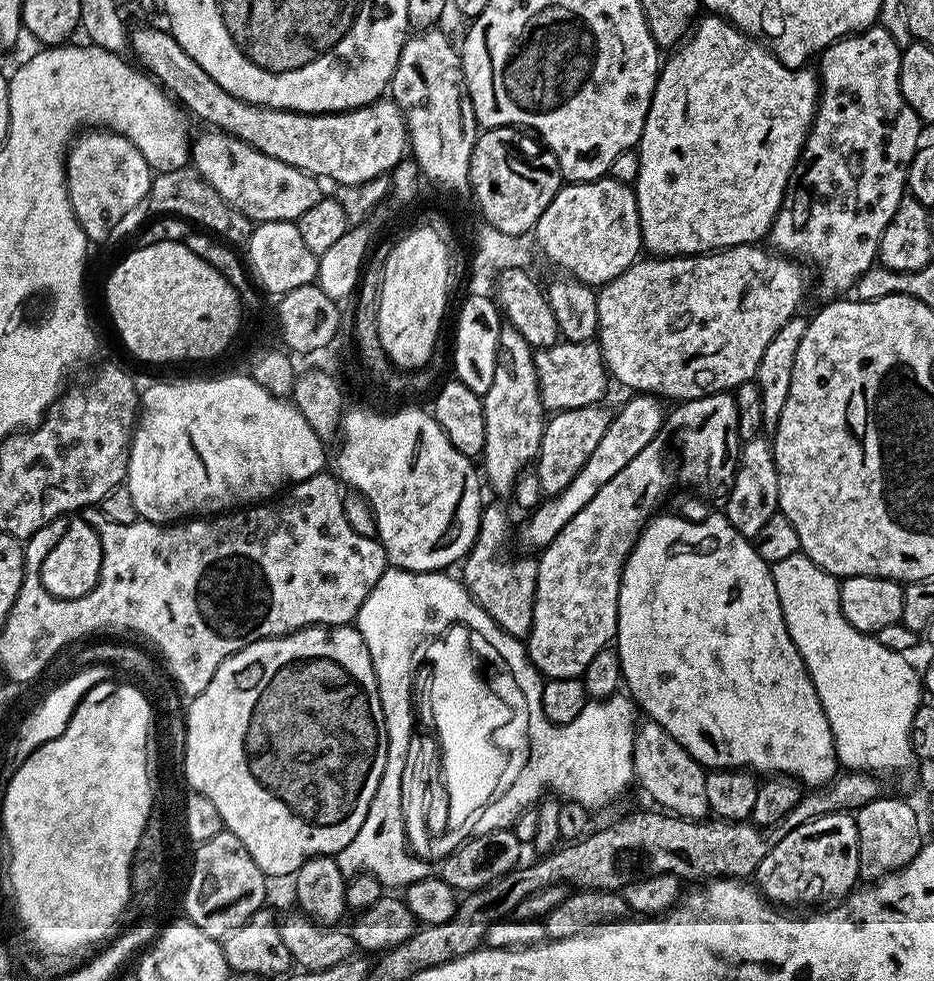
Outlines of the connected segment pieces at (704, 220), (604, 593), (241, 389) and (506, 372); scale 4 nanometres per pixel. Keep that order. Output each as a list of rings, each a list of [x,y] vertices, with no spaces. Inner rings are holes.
[[[704,14],[699,17],[698,23],[689,31],[688,35],[684,37],[682,43],[671,53],[672,57],[663,61],[660,69],[660,76],[656,79],[654,86],[654,94],[650,102],[650,110],[646,114],[646,122],[644,129],[640,135],[640,143],[638,151],[640,153],[640,165],[638,166],[638,174],[634,181],[634,191],[636,193],[636,201],[638,202],[638,218],[640,219],[640,242],[645,249],[648,248],[653,257],[659,258],[661,256],[698,256],[702,252],[710,252],[713,250],[721,250],[723,248],[737,247],[740,244],[753,244],[763,241],[764,236],[767,237],[772,230],[772,223],[778,214],[778,210],[784,201],[786,194],[786,186],[788,180],[792,176],[792,172],[796,168],[796,163],[800,160],[800,151],[804,148],[804,143],[808,137],[808,131],[812,128],[812,120],[816,117],[816,105],[820,98],[820,81],[815,71],[808,72],[809,70],[797,70],[795,68],[786,67],[783,62],[778,59],[769,48],[764,47],[761,41],[757,40],[754,36],[747,36],[745,32],[741,32],[736,25],[731,24],[728,20],[724,19],[719,14]]]
[[[731,391],[715,392],[677,403],[673,408],[676,409],[665,415],[664,425],[658,434],[650,438],[650,446],[645,446],[634,459],[626,462],[626,466],[622,466],[622,470],[618,470],[618,474],[614,474],[614,478],[610,478],[610,482],[606,482],[606,486],[602,486],[602,490],[598,490],[598,494],[594,494],[594,498],[590,498],[590,502],[586,502],[586,506],[582,506],[582,510],[578,510],[578,514],[566,522],[566,526],[562,526],[558,538],[554,538],[554,542],[547,544],[539,553],[534,618],[526,637],[526,647],[530,662],[541,677],[549,680],[583,677],[594,654],[615,641],[618,594],[624,563],[640,536],[640,529],[659,509],[656,507],[660,499],[672,487],[723,493],[732,483],[742,447],[735,395]]]
[[[247,374],[216,376],[213,380],[180,380],[177,384],[152,384],[145,392],[143,389],[138,396],[136,426],[132,429],[132,445],[128,448],[126,487],[134,498],[134,506],[138,506],[141,521],[168,526],[185,518],[208,518],[213,514],[227,514],[233,510],[243,509],[245,506],[255,506],[261,502],[271,501],[289,486],[300,484],[306,478],[325,471],[324,450],[326,450],[326,444],[318,438],[310,428],[310,423],[306,422],[306,418],[292,402],[262,390],[262,386],[258,386],[258,382],[254,382]]]
[[[511,326],[501,327],[500,345],[496,351],[494,378],[490,382],[490,390],[486,390],[486,394],[482,397],[484,413],[486,414],[486,446],[482,453],[482,461],[484,460],[482,472],[486,477],[487,487],[489,484],[498,495],[506,496],[506,498],[513,495],[516,479],[521,472],[525,471],[535,461],[546,423],[546,409],[540,397],[539,380],[533,353],[534,349],[518,330]]]

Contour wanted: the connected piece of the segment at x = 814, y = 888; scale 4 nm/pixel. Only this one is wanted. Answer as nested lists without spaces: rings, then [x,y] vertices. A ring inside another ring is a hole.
[[[835,812],[834,814],[822,814],[822,818],[814,818],[810,822],[800,824],[797,828],[787,829],[783,833],[785,836],[780,841],[773,843],[768,849],[766,858],[762,858],[762,866],[758,866],[754,877],[755,887],[761,896],[770,904],[785,906],[784,904],[820,904],[816,906],[828,906],[833,902],[839,902],[857,887],[860,880],[860,855],[858,854],[858,826],[856,825],[855,815],[851,812]]]

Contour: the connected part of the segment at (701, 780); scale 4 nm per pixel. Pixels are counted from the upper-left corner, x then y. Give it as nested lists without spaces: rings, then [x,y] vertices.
[[[644,718],[637,723],[632,757],[635,783],[641,784],[645,794],[657,800],[661,809],[674,816],[683,816],[685,820],[703,820],[709,815],[704,765],[699,764],[678,741],[670,738],[670,734],[666,734],[658,722]]]

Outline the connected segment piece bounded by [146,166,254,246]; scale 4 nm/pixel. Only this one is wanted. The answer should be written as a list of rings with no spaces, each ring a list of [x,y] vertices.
[[[191,166],[156,172],[148,191],[146,208],[156,216],[178,216],[209,233],[219,234],[221,237],[228,236],[224,238],[232,246],[247,245],[254,227],[250,217],[229,206],[222,198],[222,194],[218,194],[218,190],[214,190],[214,186],[207,184]]]

